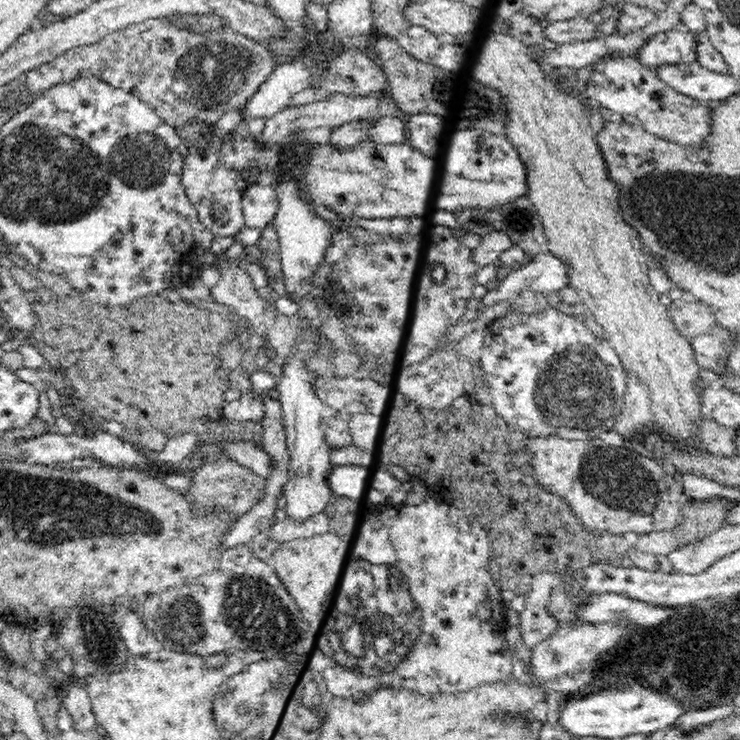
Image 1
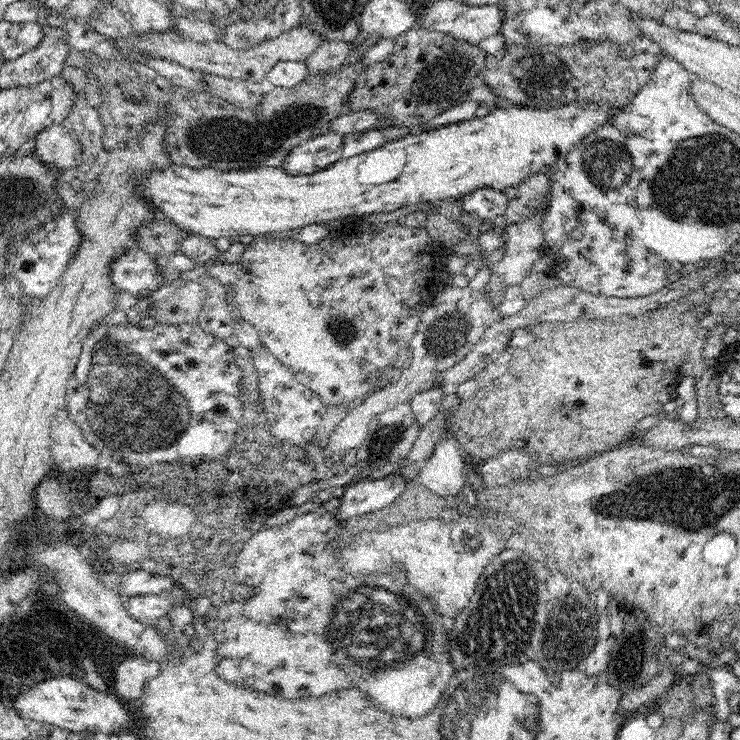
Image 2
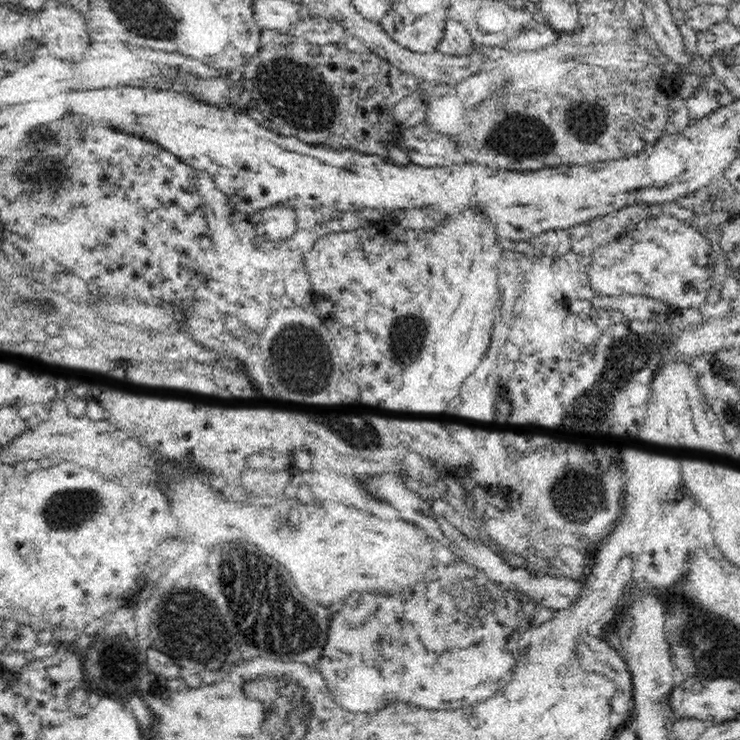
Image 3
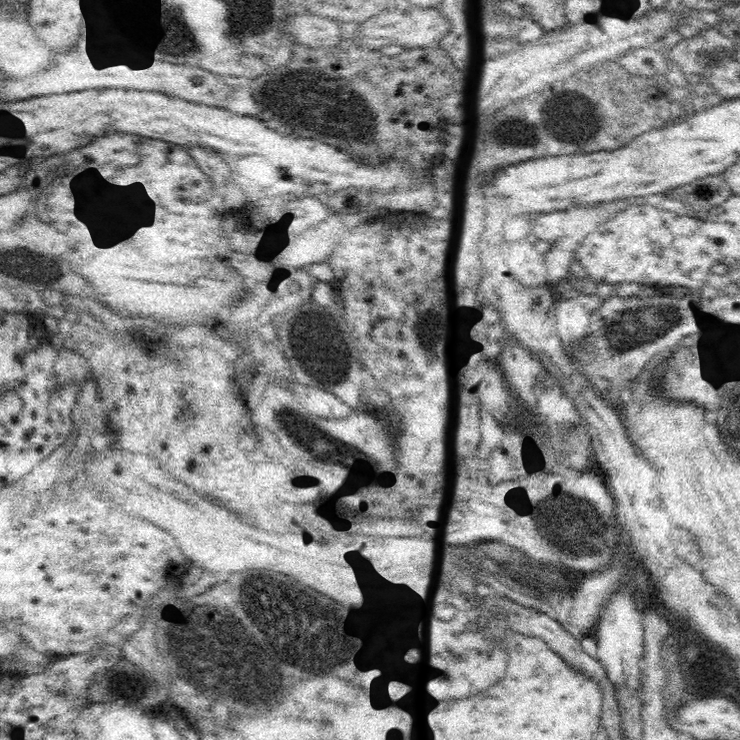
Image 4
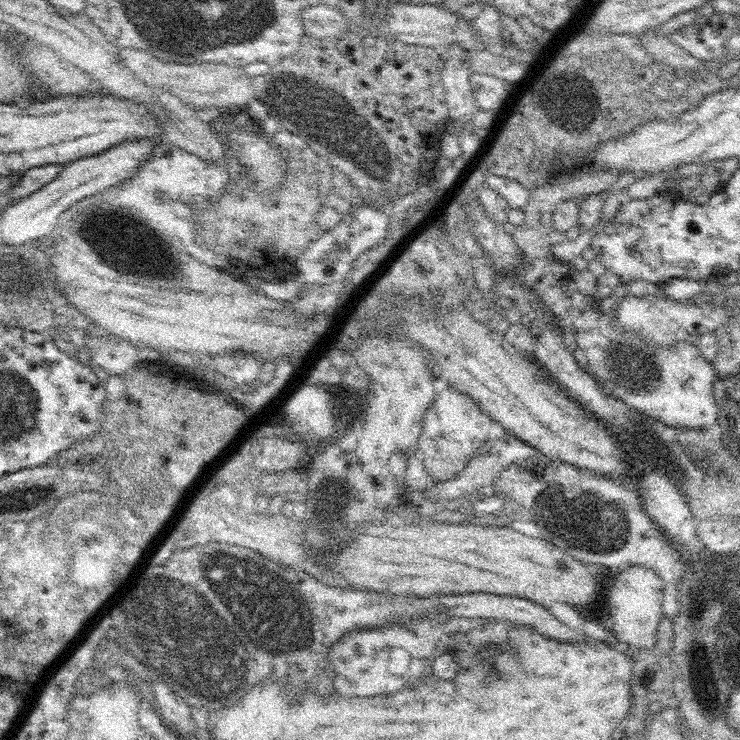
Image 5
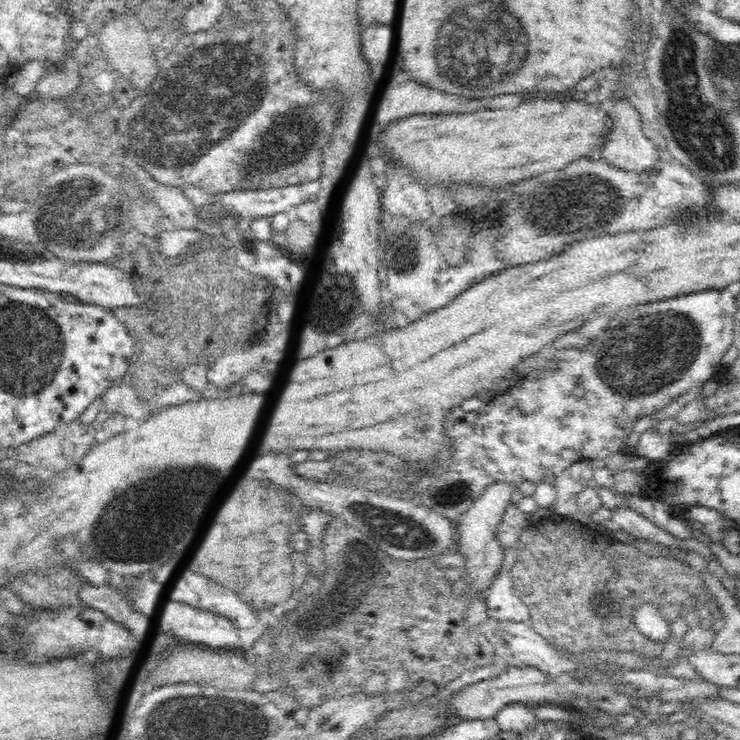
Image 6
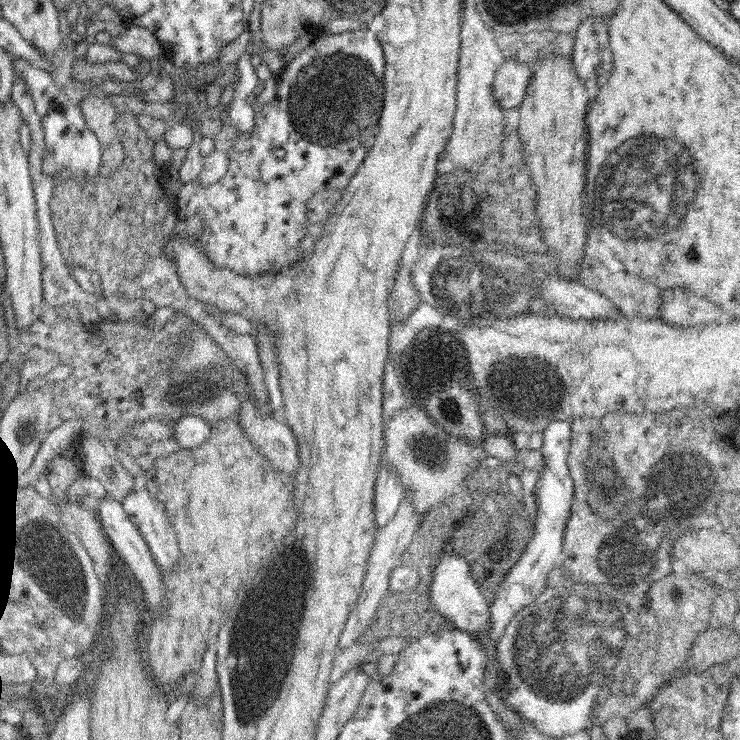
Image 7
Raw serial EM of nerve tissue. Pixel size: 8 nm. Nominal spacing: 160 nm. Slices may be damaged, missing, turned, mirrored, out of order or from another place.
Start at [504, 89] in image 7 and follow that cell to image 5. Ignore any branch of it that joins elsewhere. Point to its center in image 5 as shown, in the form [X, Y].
[634, 598]

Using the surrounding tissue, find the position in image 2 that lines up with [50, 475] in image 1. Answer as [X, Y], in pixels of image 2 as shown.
[711, 454]

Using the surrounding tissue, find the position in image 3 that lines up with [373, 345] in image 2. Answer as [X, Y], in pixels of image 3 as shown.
[373, 360]

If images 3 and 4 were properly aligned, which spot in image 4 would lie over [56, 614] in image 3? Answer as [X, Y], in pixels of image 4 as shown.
[59, 627]

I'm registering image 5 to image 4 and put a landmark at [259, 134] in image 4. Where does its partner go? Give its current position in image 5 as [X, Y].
[258, 134]

